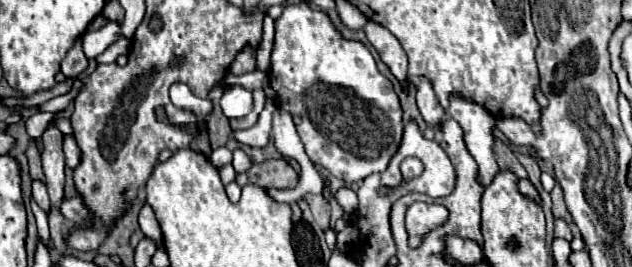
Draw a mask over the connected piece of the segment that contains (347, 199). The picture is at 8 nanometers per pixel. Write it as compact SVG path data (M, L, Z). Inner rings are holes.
M341 189L341 191L335 193L335 197L339 199L339 203L345 209L345 213L355 215L355 207L359 207L359 201L357 201L357 195L351 189Z

